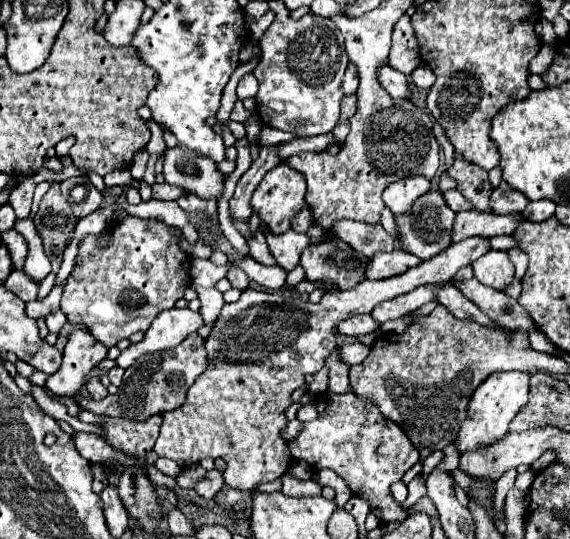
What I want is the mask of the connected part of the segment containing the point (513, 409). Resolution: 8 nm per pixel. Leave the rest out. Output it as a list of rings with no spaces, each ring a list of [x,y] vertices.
[[[506,371],[506,373],[492,373],[476,391],[474,397],[470,399],[468,405],[468,417],[462,423],[462,429],[458,433],[456,445],[458,451],[470,451],[480,445],[494,443],[502,439],[508,433],[510,421],[516,417],[516,413],[528,403],[528,381],[530,375],[522,371]]]

